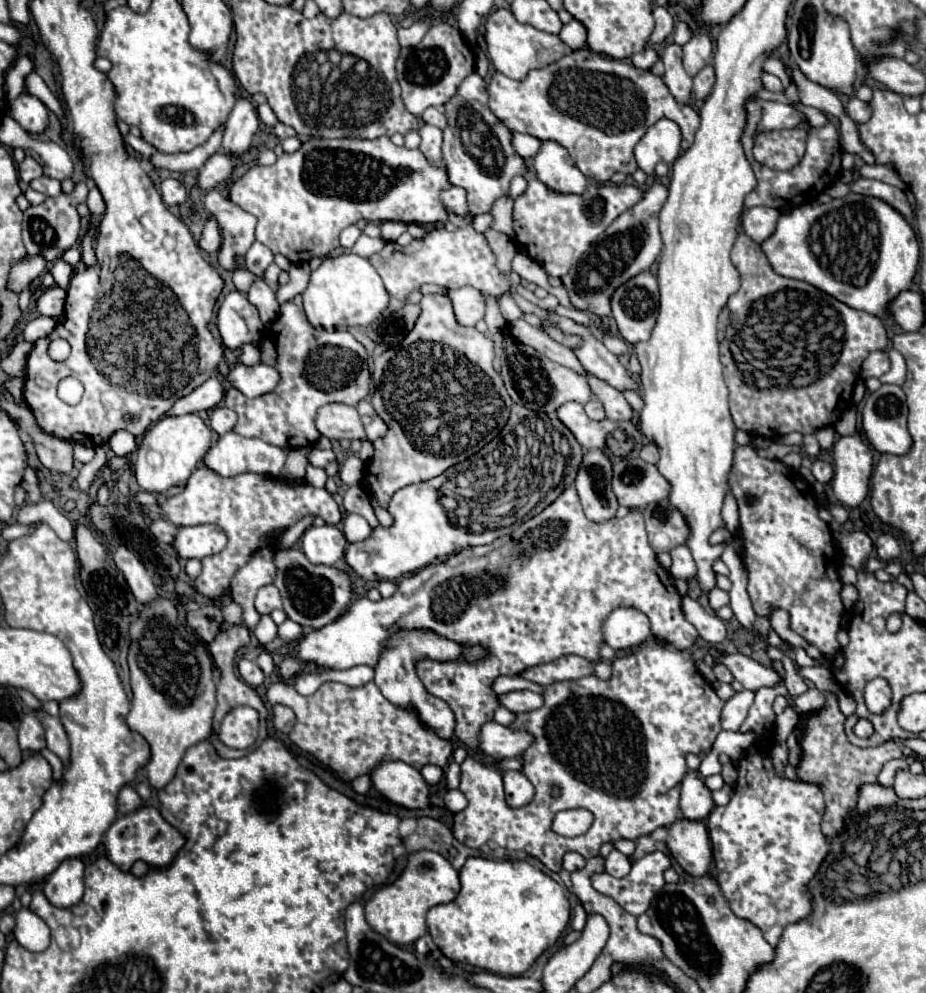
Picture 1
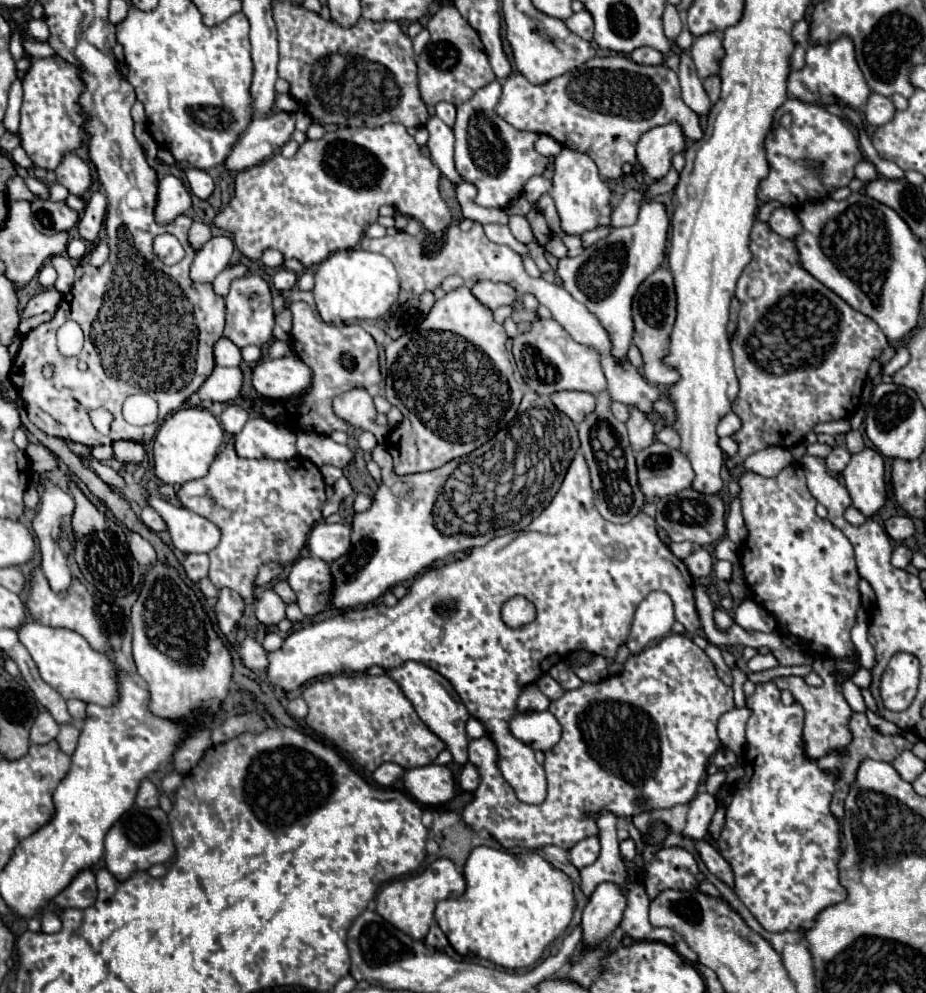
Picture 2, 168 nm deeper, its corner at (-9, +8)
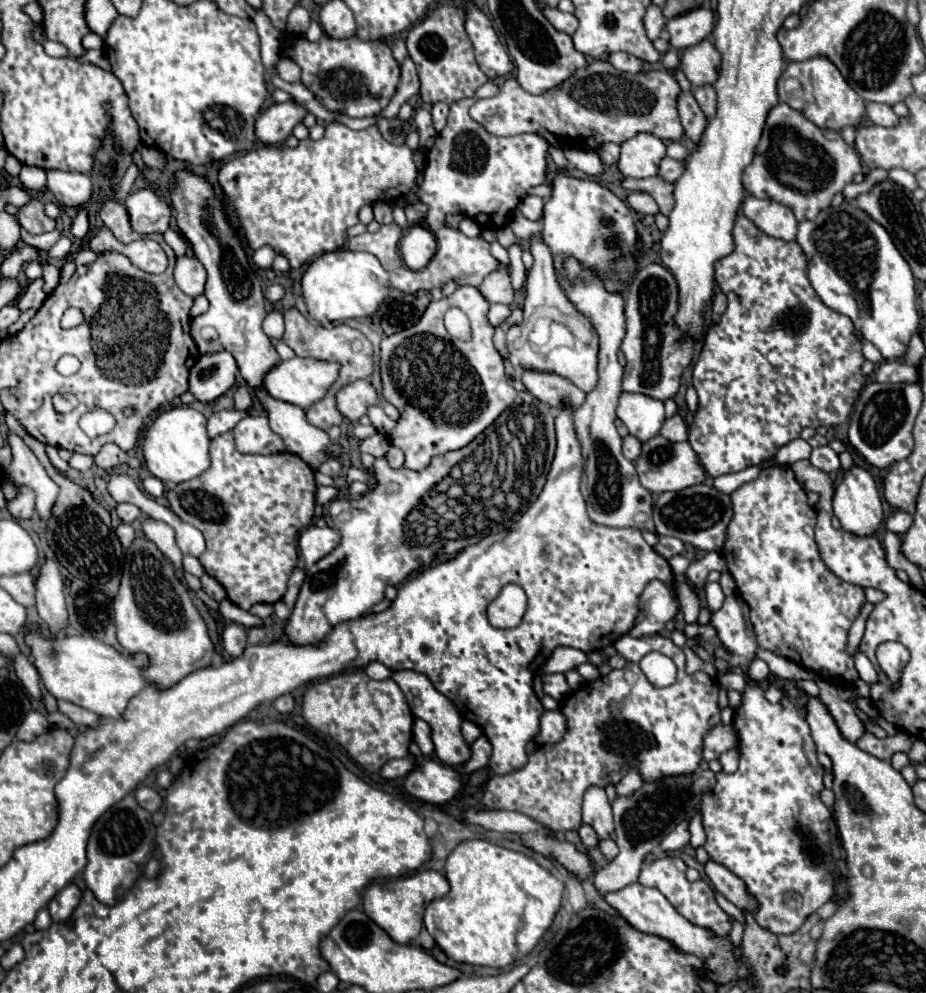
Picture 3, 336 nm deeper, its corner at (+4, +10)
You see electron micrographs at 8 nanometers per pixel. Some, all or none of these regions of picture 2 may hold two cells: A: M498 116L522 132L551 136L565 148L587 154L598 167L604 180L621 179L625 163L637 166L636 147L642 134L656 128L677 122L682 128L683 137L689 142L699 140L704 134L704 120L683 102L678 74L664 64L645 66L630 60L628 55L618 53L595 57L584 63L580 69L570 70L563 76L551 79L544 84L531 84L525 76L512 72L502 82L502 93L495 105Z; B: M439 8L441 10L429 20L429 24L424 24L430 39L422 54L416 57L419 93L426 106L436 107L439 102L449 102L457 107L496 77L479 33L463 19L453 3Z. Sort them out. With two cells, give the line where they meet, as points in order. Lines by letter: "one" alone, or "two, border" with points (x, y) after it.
A: one
B: one

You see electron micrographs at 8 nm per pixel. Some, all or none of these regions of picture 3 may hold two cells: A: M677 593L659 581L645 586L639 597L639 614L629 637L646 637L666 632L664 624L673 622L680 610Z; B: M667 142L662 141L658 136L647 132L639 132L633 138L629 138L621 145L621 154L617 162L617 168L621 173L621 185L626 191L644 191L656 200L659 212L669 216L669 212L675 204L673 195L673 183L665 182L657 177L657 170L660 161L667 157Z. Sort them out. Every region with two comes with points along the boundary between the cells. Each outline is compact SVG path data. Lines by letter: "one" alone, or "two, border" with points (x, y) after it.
A: one
B: two, border (656, 176), (642, 178), (624, 176), (622, 178)

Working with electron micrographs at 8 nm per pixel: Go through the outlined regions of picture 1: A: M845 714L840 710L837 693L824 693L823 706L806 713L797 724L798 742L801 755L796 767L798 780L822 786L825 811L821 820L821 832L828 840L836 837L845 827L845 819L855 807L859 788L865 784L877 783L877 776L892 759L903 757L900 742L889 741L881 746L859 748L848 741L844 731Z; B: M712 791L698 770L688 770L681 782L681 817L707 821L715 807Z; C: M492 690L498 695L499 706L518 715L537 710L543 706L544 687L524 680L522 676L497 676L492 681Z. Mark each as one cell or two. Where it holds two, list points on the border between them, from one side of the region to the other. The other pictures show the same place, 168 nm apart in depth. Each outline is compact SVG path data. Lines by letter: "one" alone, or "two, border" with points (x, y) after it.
A: one
B: one
C: two, border (542, 693), (531, 689), (515, 689), (498, 695)

